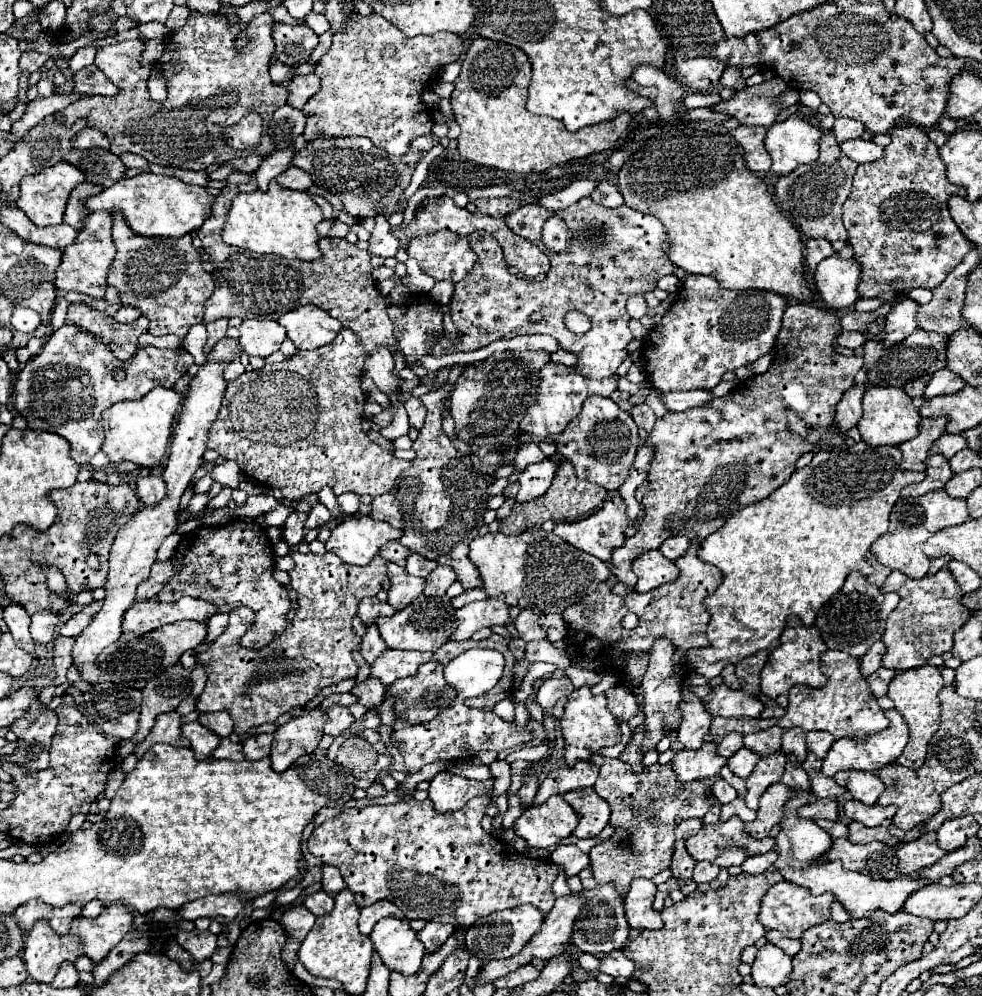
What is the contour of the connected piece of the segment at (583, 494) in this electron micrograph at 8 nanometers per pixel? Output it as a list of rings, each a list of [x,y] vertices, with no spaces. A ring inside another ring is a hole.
[[[562,460],[562,464],[558,464],[558,472],[552,480],[552,486],[540,498],[536,498],[532,502],[514,504],[510,516],[506,520],[502,520],[500,532],[502,534],[520,534],[520,532],[528,530],[530,526],[544,524],[546,520],[552,520],[552,522],[578,522],[580,518],[594,512],[606,498],[608,498],[608,492],[604,488],[600,488],[598,484],[586,482],[586,480],[578,480],[570,460]]]

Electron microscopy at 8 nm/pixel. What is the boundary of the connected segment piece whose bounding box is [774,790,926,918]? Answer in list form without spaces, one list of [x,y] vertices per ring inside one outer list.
[[[792,790],[792,796],[784,804],[784,818],[780,822],[780,832],[776,836],[776,852],[778,860],[774,866],[788,882],[794,882],[798,886],[806,886],[812,894],[820,896],[826,892],[832,892],[836,900],[844,904],[844,908],[850,912],[852,918],[864,918],[870,910],[884,910],[884,912],[898,912],[904,904],[904,900],[914,892],[920,890],[926,880],[920,880],[916,876],[902,876],[896,880],[874,880],[870,876],[858,874],[858,872],[846,872],[838,860],[824,860],[826,852],[830,852],[832,838],[816,826],[814,820],[804,820],[798,816],[798,808],[810,802],[810,792],[804,790]]]

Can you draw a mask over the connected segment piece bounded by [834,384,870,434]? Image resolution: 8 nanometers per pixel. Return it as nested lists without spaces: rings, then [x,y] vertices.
[[[866,384],[866,386],[852,386],[842,396],[842,400],[838,402],[836,418],[834,418],[834,428],[840,434],[846,434],[850,428],[854,428],[858,424],[858,420],[862,416],[862,394],[864,394],[864,390],[868,386],[870,384]]]

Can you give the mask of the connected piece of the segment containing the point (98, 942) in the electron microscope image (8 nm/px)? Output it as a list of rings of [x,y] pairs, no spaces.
[[[122,904],[104,906],[96,920],[74,918],[70,932],[82,940],[84,954],[92,962],[100,962],[126,936],[132,924],[132,914]]]

